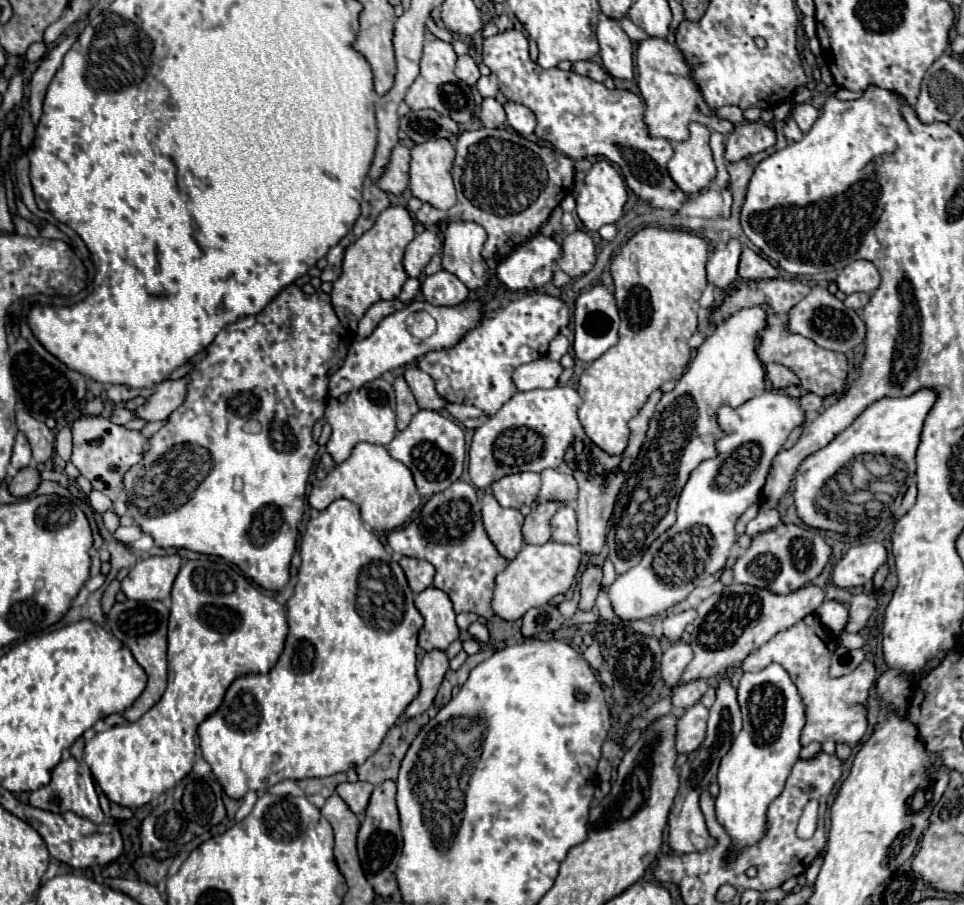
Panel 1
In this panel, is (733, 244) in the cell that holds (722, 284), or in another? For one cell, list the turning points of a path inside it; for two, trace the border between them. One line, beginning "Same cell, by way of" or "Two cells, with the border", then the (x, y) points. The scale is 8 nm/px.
Same cell, by way of (731, 259)

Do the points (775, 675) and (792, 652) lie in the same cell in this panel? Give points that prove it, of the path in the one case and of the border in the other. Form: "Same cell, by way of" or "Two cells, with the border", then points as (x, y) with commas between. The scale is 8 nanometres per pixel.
Two cells, with the border (744, 672), (759, 671), (772, 663), (783, 666), (789, 673), (791, 680), (795, 683), (795, 686), (797, 686), (797, 690), (805, 703), (806, 721)

